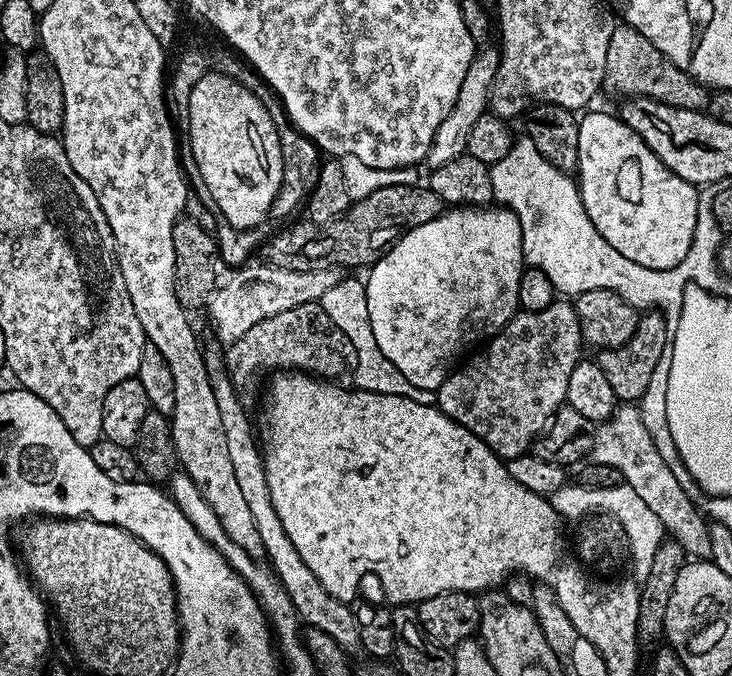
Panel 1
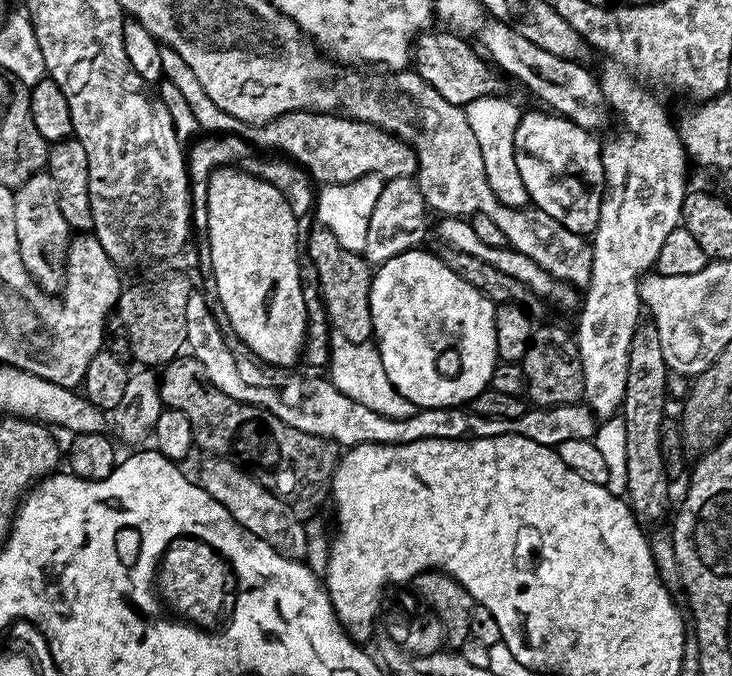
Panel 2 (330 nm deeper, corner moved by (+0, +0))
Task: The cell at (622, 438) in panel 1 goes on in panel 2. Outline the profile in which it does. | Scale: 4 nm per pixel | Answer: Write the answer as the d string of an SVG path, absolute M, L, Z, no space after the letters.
M192 291L190 302L186 302L186 348L191 356L202 362L213 386L230 398L241 400L244 404L254 404L265 413L277 416L282 422L286 422L286 426L294 426L294 430L332 440L345 449L359 444L413 444L430 438L463 440L473 436L509 434L534 438L534 442L539 444L555 446L570 438L590 440L596 435L598 418L583 402L559 404L553 408L532 406L525 410L522 418L513 420L482 418L477 412L464 406L421 408L410 414L410 418L390 418L386 414L378 414L378 410L370 410L370 406L362 406L362 402L346 398L346 394L342 394L342 390L338 390L338 386L334 386L331 379L323 375L299 376L296 370L271 366L251 368L246 361L239 360L232 353L232 348L224 337L225 329L219 319L216 321L211 316L212 308L208 304L211 304L209 297L203 291Z

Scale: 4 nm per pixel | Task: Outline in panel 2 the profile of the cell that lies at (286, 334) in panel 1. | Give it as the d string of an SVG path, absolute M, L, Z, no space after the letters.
M191 354L181 355L179 358L163 365L158 376L161 402L164 408L182 410L186 418L190 418L195 447L204 451L208 456L222 456L226 460L232 460L239 464L244 471L249 472L258 483L266 486L270 494L274 494L287 506L302 522L308 519L330 500L332 490L332 476L336 473L336 467L342 455L341 445L314 434L306 434L302 430L294 430L294 426L286 426L277 416L262 414L261 409L254 404L244 404L241 400L230 398L222 394L208 380L206 370L202 362L198 362Z

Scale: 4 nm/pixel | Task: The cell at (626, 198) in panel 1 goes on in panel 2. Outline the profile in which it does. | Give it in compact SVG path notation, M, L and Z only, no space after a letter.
M548 110L540 112L525 111L518 122L518 130L514 134L518 174L522 174L522 182L528 191L529 201L541 208L550 218L562 222L566 230L574 230L581 234L595 232L600 217L600 207L604 201L604 167L600 157L601 141L591 131L578 126L565 116L557 116Z

